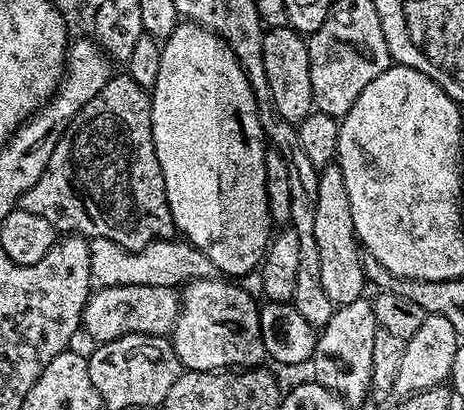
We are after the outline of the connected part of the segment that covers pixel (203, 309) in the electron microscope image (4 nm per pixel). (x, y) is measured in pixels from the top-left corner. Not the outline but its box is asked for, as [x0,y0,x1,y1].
[171,278,266,372]

